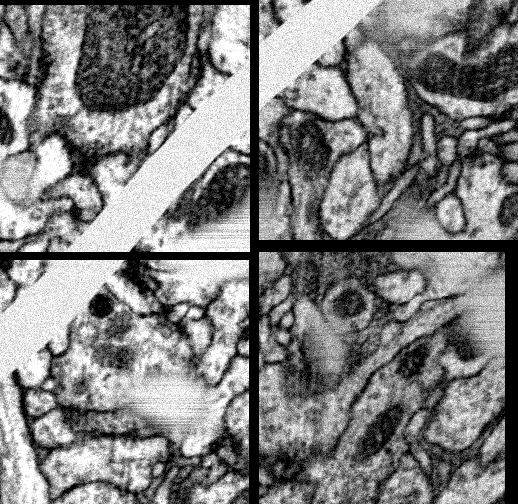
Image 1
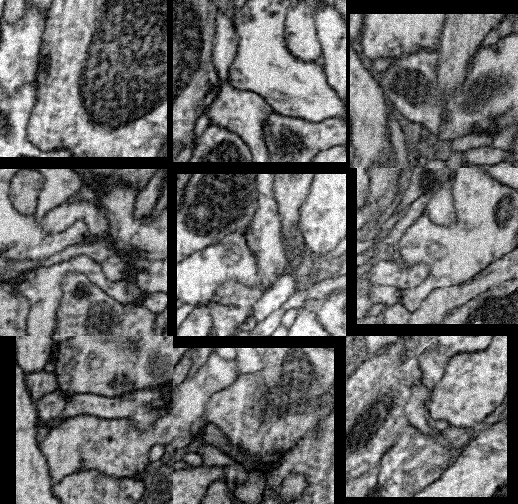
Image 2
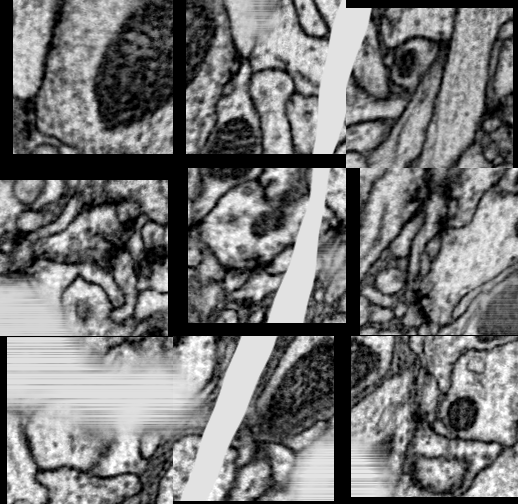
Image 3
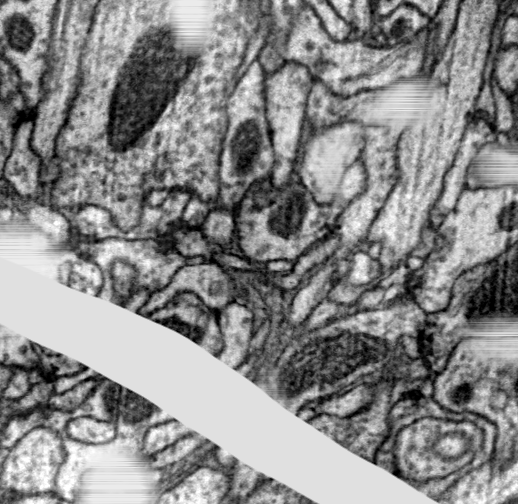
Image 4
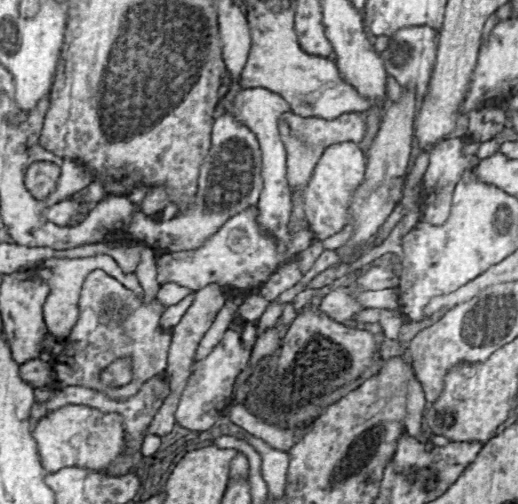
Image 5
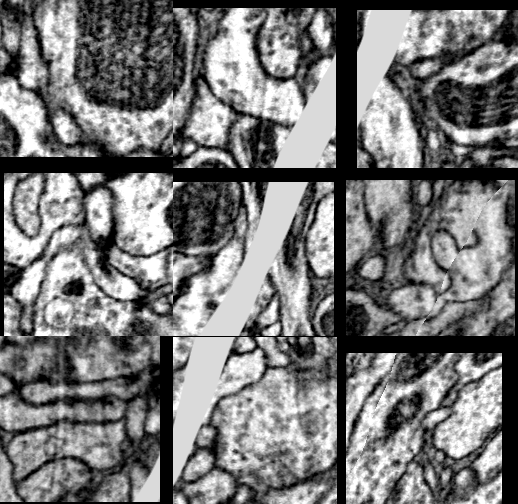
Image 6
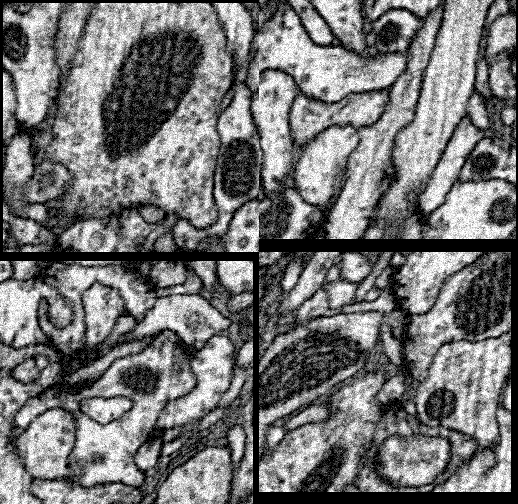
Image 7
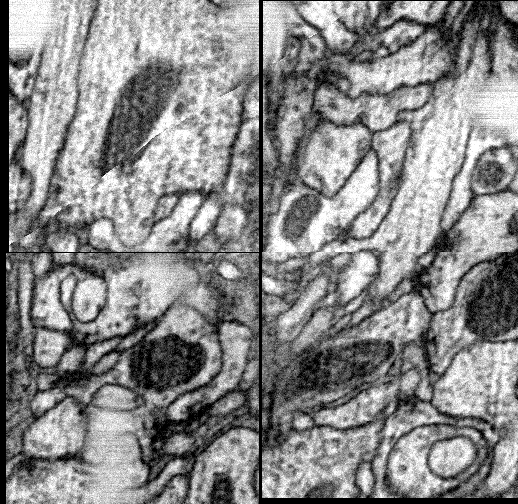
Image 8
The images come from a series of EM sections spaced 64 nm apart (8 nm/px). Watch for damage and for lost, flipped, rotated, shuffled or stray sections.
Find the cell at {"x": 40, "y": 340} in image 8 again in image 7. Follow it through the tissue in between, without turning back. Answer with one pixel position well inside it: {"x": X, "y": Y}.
{"x": 28, "y": 372}

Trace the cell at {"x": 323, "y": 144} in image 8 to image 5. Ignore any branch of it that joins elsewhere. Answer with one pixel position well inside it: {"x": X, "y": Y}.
{"x": 327, "y": 199}

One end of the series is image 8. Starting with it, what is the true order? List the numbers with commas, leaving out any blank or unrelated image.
8, 4, 7, 3, 5, 2, 1, 6

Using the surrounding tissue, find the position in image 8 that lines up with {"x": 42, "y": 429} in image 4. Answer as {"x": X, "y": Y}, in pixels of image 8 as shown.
{"x": 72, "y": 397}

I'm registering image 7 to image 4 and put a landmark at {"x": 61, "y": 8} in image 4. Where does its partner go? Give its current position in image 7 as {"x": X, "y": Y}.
{"x": 58, "y": 21}

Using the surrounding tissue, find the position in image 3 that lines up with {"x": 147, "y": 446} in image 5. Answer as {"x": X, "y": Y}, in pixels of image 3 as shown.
{"x": 144, "y": 443}

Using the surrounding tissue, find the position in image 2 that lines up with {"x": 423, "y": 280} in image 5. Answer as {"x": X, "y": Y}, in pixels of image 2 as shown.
{"x": 424, "y": 276}

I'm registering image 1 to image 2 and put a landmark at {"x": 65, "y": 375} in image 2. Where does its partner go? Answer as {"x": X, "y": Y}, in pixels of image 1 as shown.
{"x": 65, "y": 392}

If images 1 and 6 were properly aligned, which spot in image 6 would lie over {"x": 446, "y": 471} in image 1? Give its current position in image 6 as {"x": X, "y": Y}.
{"x": 449, "y": 473}

